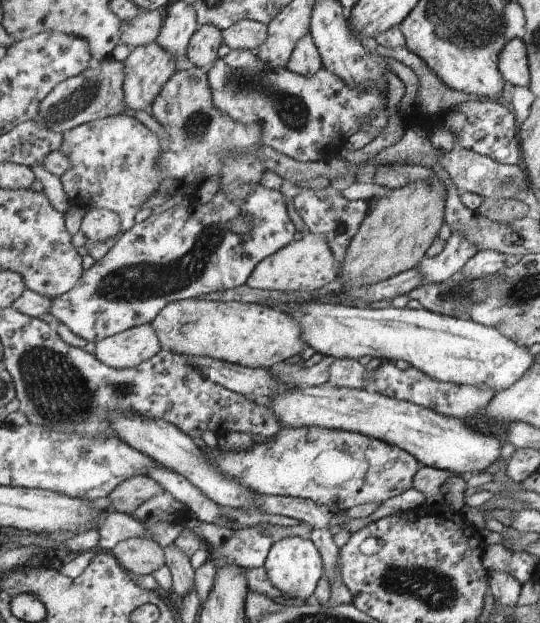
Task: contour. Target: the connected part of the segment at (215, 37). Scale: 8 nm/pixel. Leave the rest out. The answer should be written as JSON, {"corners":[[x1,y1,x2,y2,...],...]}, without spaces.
{"corners":[[202,25,193,35,187,56,197,66,207,66,218,60,219,48,224,44,224,31,217,26]]}

